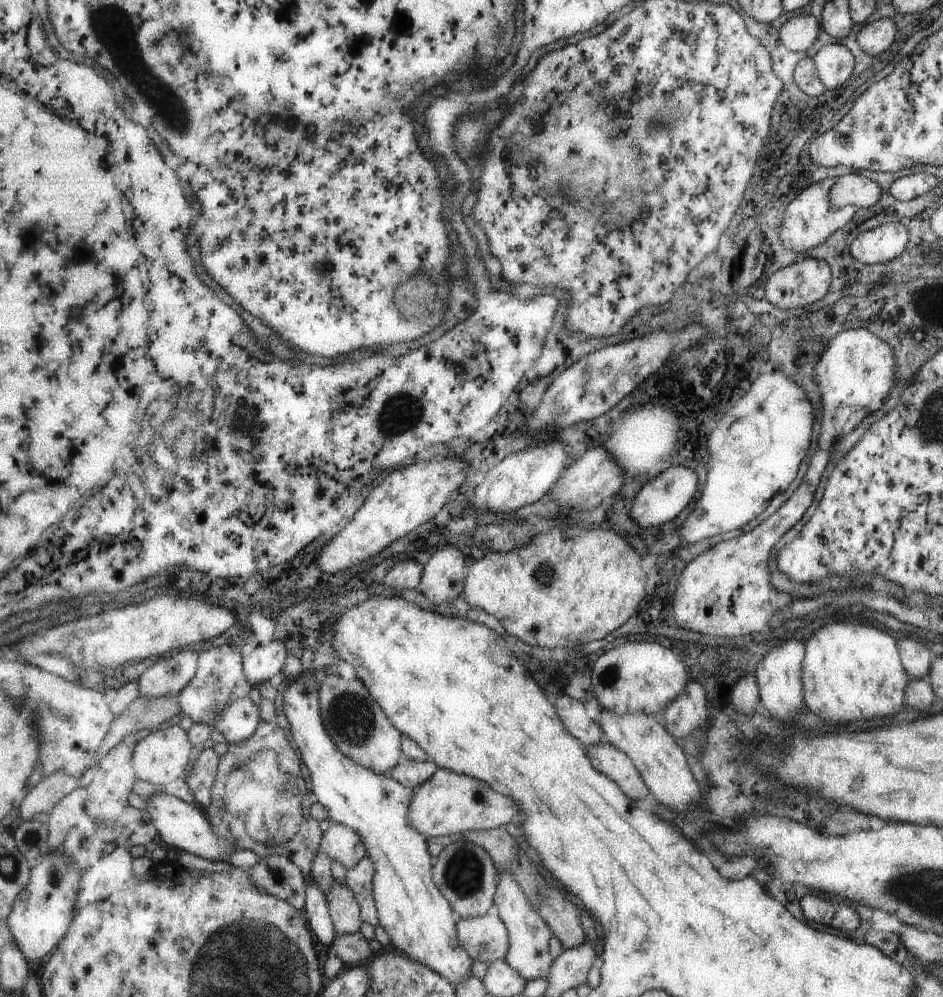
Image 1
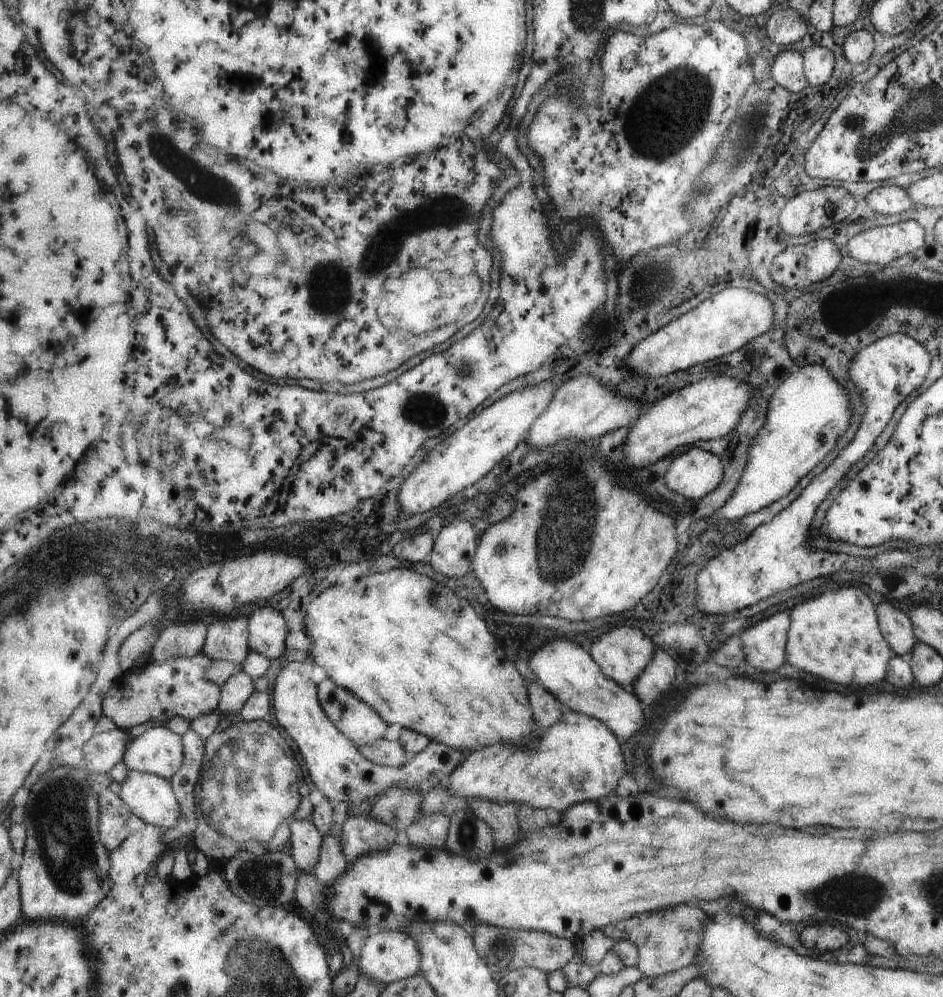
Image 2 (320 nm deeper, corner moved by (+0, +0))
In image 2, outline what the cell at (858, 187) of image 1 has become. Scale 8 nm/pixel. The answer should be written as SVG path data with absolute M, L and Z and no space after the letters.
M879 186L864 197L867 208L879 214L894 215L914 207L907 192L899 186Z

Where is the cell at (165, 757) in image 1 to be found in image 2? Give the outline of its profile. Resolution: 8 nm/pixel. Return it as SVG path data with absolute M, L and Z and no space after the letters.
M166 724L151 727L128 746L124 761L129 771L151 773L171 780L184 764L182 735Z

